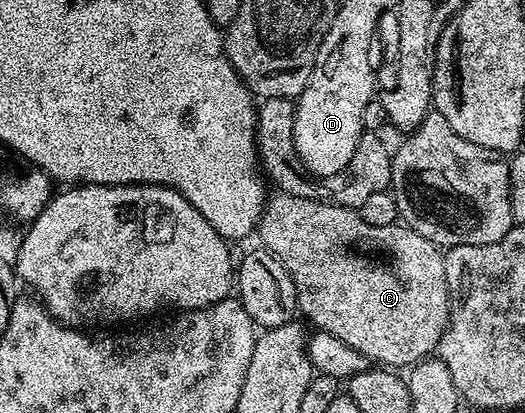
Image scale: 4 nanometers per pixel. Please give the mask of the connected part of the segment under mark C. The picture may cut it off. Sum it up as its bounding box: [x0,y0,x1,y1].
[258,192,451,367]

